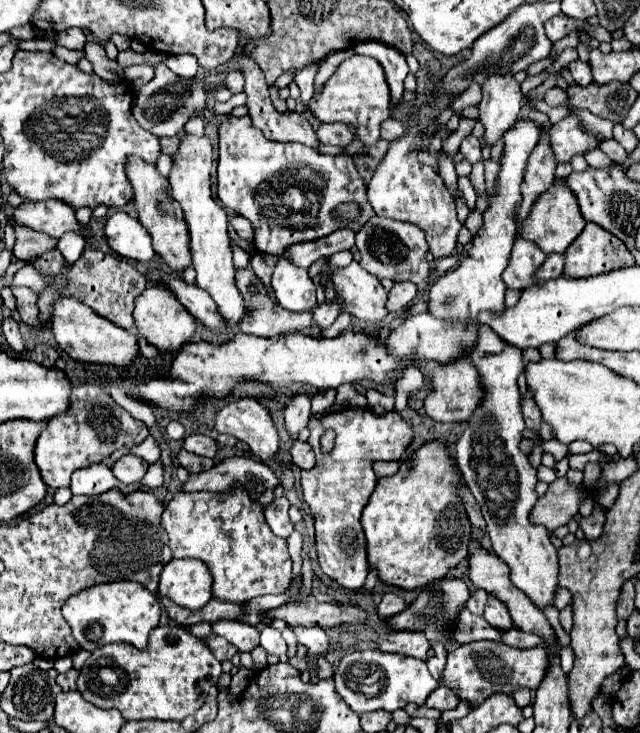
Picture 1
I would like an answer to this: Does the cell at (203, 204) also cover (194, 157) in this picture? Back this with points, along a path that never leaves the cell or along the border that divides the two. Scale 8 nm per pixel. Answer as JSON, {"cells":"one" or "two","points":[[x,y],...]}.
{"cells":"one","points":[[194,181]]}

